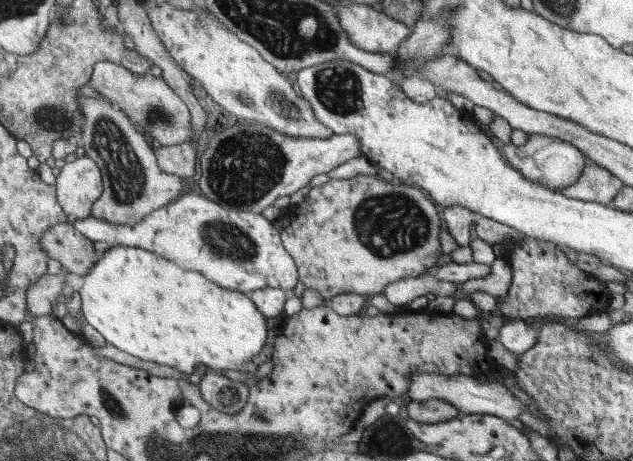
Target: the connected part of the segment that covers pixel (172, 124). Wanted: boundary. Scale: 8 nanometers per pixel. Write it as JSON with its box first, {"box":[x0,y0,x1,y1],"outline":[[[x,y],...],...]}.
{"box":[88,62,193,146],"outline":[[[99,62],[88,83],[104,97],[104,100],[122,109],[144,133],[148,133],[158,146],[178,145],[193,139],[190,109],[164,78],[136,74],[124,66],[112,62]]]}

